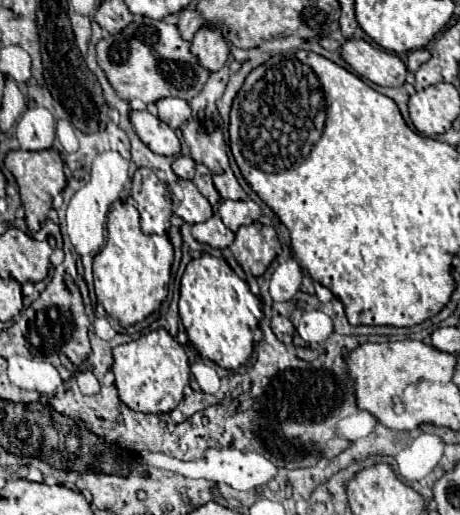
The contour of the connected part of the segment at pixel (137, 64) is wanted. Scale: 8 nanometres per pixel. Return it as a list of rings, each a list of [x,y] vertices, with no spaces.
[[[135,16],[135,20],[123,32],[97,42],[97,62],[117,96],[123,100],[139,98],[141,102],[149,104],[167,96],[177,96],[189,102],[195,94],[199,94],[211,76],[199,66],[197,58],[189,52],[189,46],[191,44],[181,38],[177,26]]]

